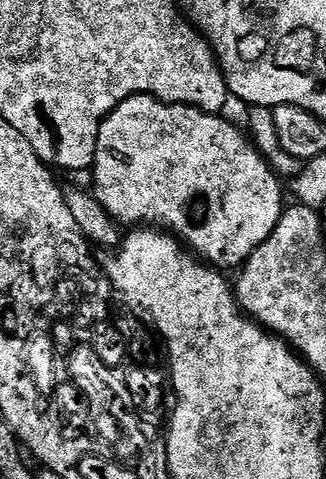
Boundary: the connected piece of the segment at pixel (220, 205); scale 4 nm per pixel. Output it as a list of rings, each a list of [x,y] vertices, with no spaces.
[[[129,96],[124,102],[120,102],[107,114],[102,125],[98,128],[98,141],[94,151],[94,183],[92,191],[94,197],[108,210],[108,214],[119,225],[134,224],[130,226],[153,226],[158,230],[165,230],[173,234],[183,245],[188,246],[193,255],[201,258],[205,263],[219,269],[241,269],[246,259],[262,245],[276,230],[276,222],[282,217],[284,203],[282,204],[282,188],[275,169],[271,168],[269,160],[254,147],[253,143],[238,128],[233,128],[226,120],[221,120],[221,115],[212,112],[201,112],[199,108],[189,108],[183,104],[165,104],[162,100],[156,100],[152,96]]]

